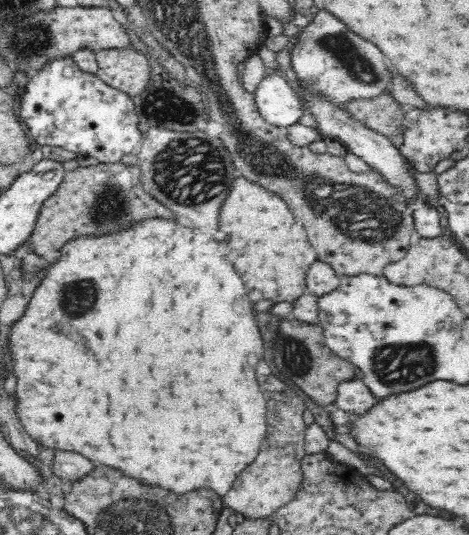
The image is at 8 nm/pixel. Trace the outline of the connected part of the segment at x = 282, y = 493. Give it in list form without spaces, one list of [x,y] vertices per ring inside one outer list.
[[[275,375],[258,376],[258,382],[262,386],[262,392],[267,398],[267,428],[258,448],[256,458],[252,460],[241,472],[238,472],[232,489],[224,496],[224,504],[231,507],[234,512],[239,511],[245,518],[262,518],[266,519],[269,515],[274,513],[274,510],[281,508],[284,504],[294,499],[294,496],[299,490],[299,486],[303,482],[303,471],[301,468],[302,457],[305,454],[305,438],[304,438],[304,420],[303,408],[304,401],[302,398],[286,384],[282,382],[280,377]]]

